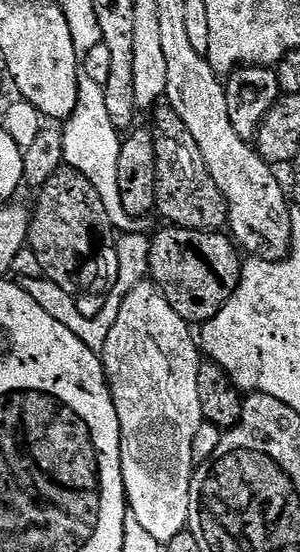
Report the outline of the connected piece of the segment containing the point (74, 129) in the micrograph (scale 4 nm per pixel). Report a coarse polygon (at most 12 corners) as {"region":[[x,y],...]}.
{"region":[[77,84],[62,126],[64,161],[82,172],[113,227],[139,234],[118,196],[121,131],[104,88]]}

